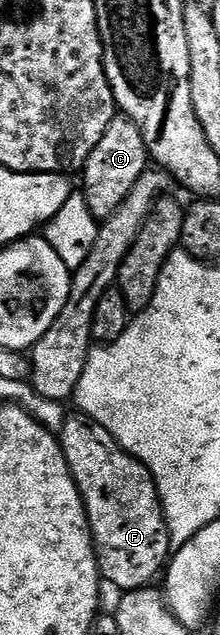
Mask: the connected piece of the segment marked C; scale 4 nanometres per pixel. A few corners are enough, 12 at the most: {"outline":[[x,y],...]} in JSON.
{"outline":[[114,116],[79,177],[94,218],[143,180],[151,152],[138,126]]}

